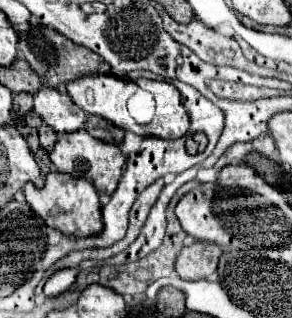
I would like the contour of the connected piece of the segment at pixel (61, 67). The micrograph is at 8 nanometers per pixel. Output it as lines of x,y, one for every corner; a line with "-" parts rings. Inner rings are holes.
30,26
26,32
18,32
18,50
26,58
26,62
32,66
32,70
42,78
44,84
58,88
60,84
66,84
78,76
92,74
100,70
100,58
92,50
74,44
66,36
58,34
56,30
50,30
46,26

